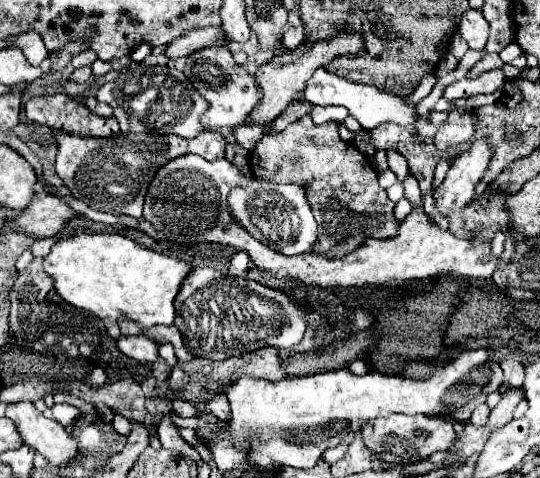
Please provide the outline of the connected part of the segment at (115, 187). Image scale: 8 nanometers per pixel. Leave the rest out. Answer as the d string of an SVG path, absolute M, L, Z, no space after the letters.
M53 131L53 135L59 147L57 175L71 189L71 193L93 209L105 213L125 213L131 217L141 217L147 187L165 163L189 153L197 153L207 161L215 161L225 157L227 145L225 137L213 131L201 131L193 139L149 133L119 133L117 137L83 137L65 131Z

